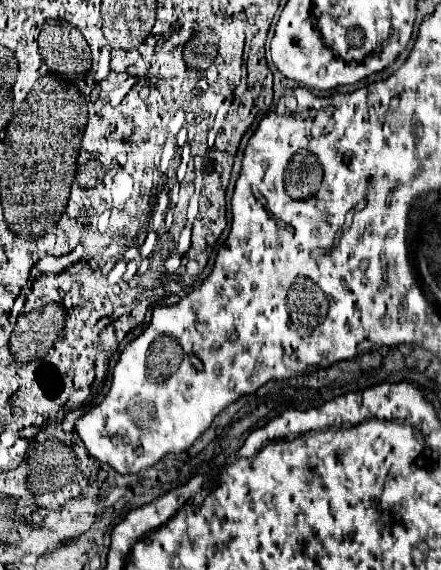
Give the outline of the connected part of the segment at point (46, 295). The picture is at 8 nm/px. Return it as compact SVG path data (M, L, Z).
M40 274L33 283L31 294L27 297L26 303L29 305L29 312L36 308L30 308L34 302L48 303L56 302L56 274Z

